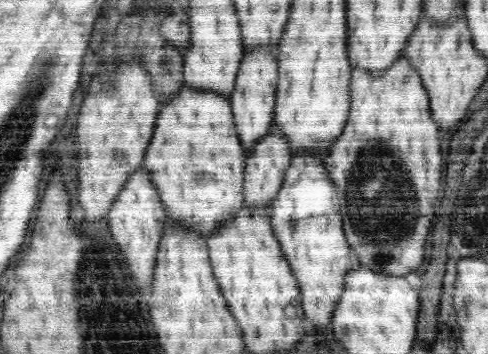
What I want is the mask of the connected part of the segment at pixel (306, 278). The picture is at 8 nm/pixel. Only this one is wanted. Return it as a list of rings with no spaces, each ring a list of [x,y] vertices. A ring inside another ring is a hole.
[[[303,154],[291,159],[286,178],[269,208],[272,230],[281,252],[297,279],[302,298],[304,318],[309,318],[317,330],[325,330],[333,322],[335,308],[345,294],[345,280],[351,272],[351,258],[344,228],[341,228],[340,206],[323,158]]]

